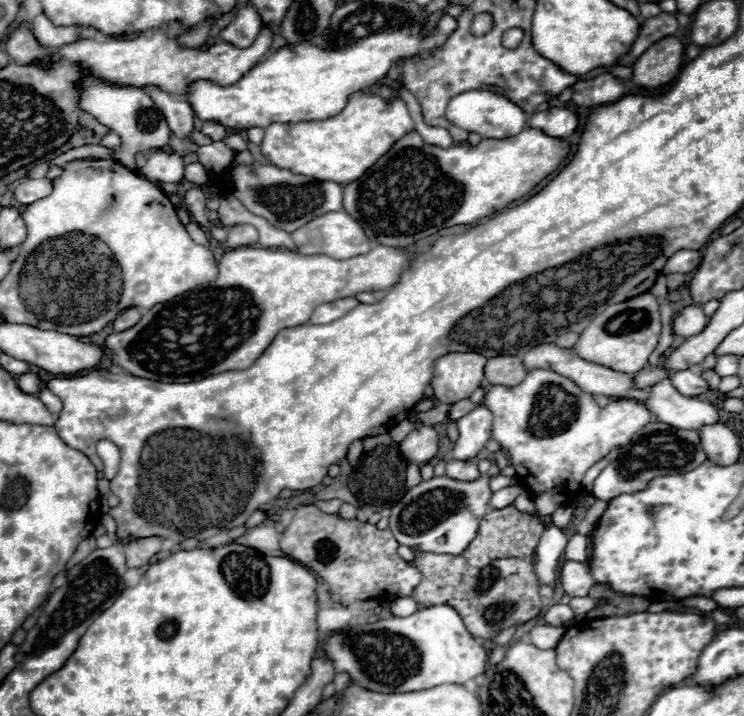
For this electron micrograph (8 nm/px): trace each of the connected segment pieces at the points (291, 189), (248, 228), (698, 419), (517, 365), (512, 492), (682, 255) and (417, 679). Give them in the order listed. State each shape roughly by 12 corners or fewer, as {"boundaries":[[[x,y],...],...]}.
{"boundaries":[[[274,165],[232,169],[248,211],[288,233],[344,209],[338,183]],[[252,225],[230,227],[230,249],[254,245],[258,231]],[[670,377],[644,403],[674,429],[702,429],[720,421],[702,397],[684,397]],[[520,357],[488,359],[484,375],[492,385],[512,387],[524,381]],[[504,487],[492,493],[490,509],[512,505],[524,487]],[[680,249],[664,265],[664,273],[692,273],[700,251]],[[450,605],[334,633],[336,671],[380,693],[484,673]]]}

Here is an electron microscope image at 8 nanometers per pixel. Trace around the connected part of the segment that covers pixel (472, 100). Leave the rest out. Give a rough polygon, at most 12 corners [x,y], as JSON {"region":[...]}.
{"region":[[466,91],[446,117],[480,137],[504,139],[528,115],[492,91]]}

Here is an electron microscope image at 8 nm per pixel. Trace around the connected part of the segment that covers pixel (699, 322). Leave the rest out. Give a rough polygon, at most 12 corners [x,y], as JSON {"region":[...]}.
{"region":[[688,305],[674,317],[674,335],[688,339],[708,325],[700,305]]}

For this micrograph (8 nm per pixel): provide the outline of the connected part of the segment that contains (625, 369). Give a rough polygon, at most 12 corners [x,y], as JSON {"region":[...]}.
{"region":[[652,293],[610,305],[582,331],[578,357],[638,373],[662,323]]}

